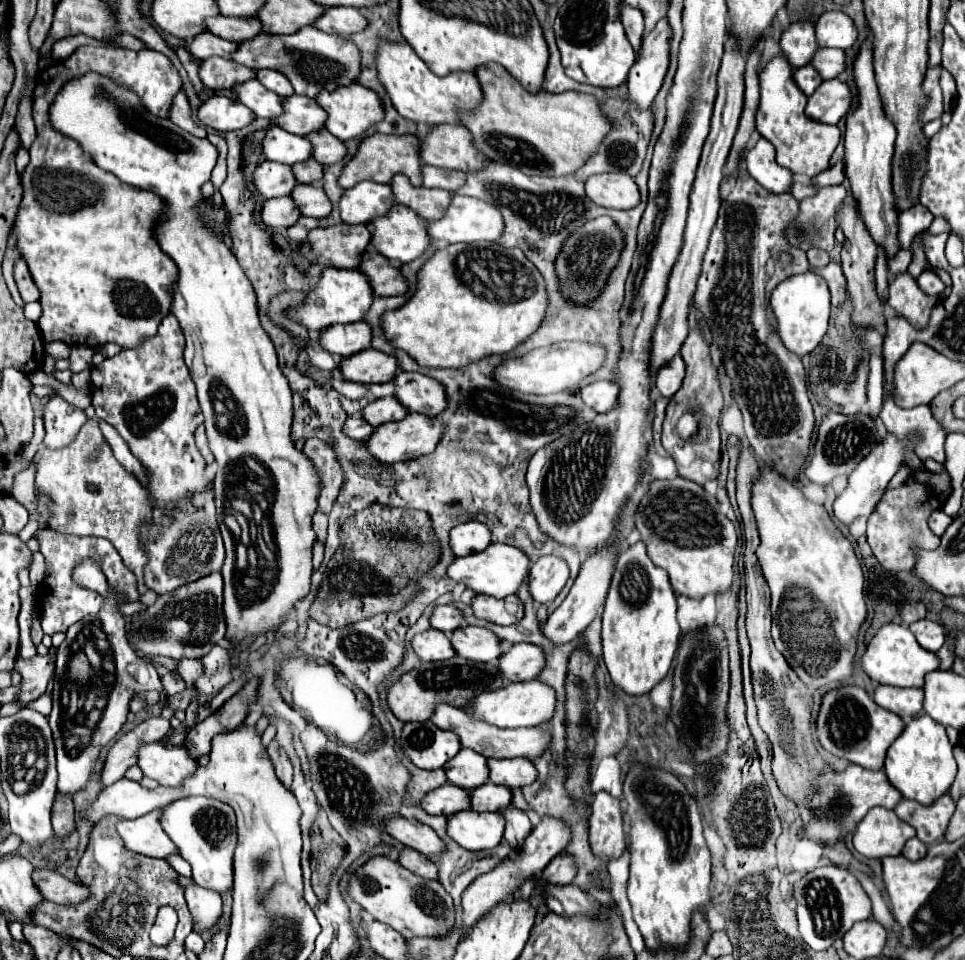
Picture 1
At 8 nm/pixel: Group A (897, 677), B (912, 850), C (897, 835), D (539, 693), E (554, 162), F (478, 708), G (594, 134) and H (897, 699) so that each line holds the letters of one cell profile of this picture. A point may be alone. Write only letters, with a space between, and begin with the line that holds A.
A
B
C
D F
E G
H

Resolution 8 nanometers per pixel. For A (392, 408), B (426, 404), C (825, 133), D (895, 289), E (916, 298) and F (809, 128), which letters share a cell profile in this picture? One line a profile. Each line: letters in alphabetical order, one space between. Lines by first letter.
A
B
C F
D E

